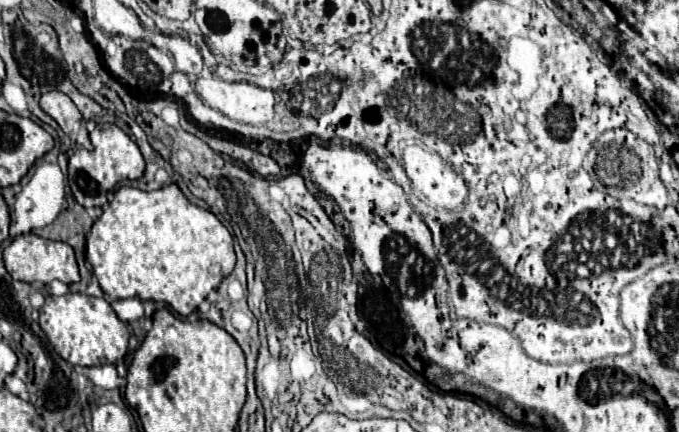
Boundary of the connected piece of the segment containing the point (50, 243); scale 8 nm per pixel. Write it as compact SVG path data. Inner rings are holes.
M25 234L15 238L9 246L3 250L5 258L5 268L7 272L21 282L41 282L41 284L51 284L53 280L61 280L65 284L79 282L79 270L75 262L75 252L69 244L65 242L55 242L55 240L45 240L35 234Z

